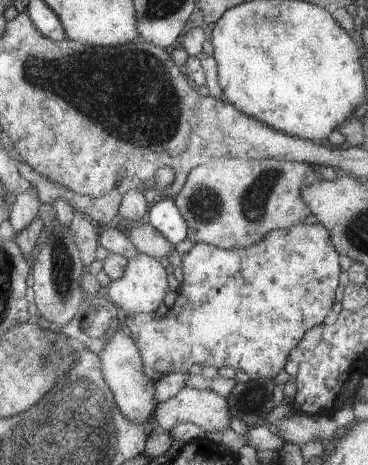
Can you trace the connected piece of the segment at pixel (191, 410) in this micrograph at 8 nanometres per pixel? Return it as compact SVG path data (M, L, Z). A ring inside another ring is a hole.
M181 387L171 398L157 403L151 416L151 424L159 425L170 430L178 423L192 422L205 433L222 431L230 424L230 414L227 408L227 399L209 389L193 389Z

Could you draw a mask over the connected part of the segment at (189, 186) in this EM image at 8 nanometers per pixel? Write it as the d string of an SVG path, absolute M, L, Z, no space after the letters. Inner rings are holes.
M215 159L201 163L188 172L184 186L173 199L187 224L187 237L194 243L207 243L222 249L242 249L259 243L269 232L288 229L302 223L310 208L302 199L301 190L319 180L315 166L297 161L266 159Z

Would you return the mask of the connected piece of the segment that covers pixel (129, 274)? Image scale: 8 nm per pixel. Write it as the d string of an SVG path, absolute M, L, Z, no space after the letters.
M137 253L128 259L127 268L118 279L110 280L107 285L106 298L126 313L153 313L161 304L169 304L172 294L169 291L169 268L161 264L161 260L152 256Z

